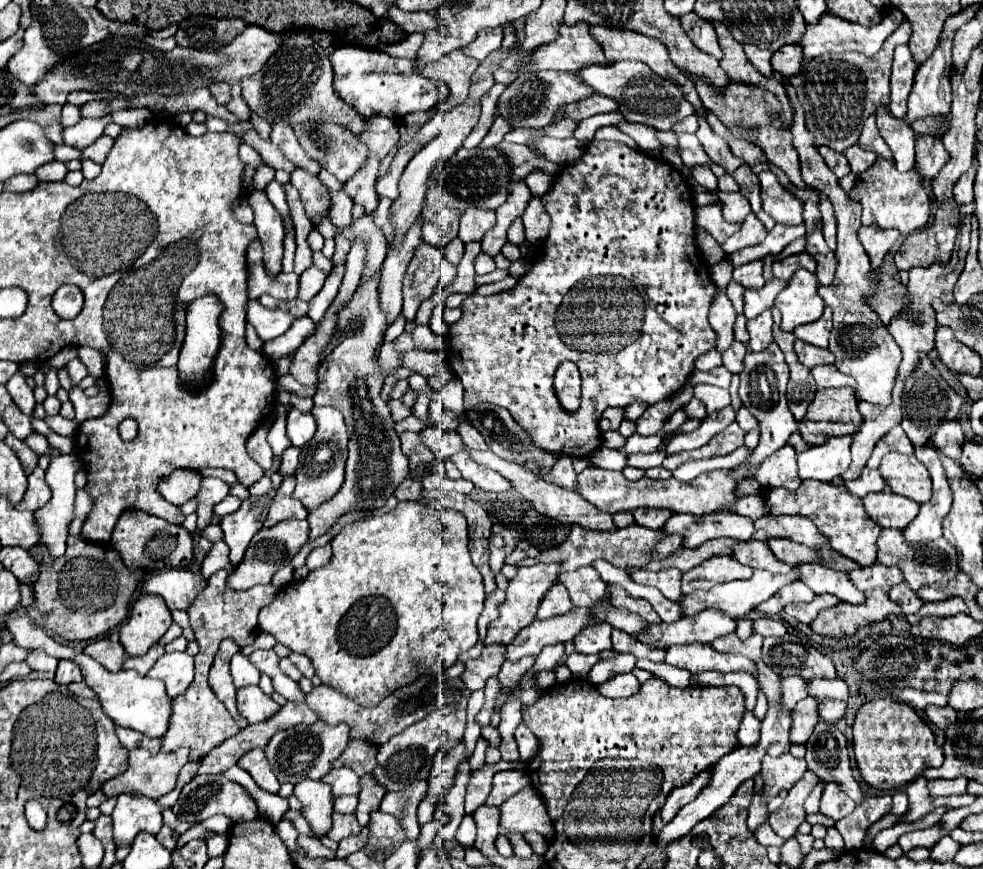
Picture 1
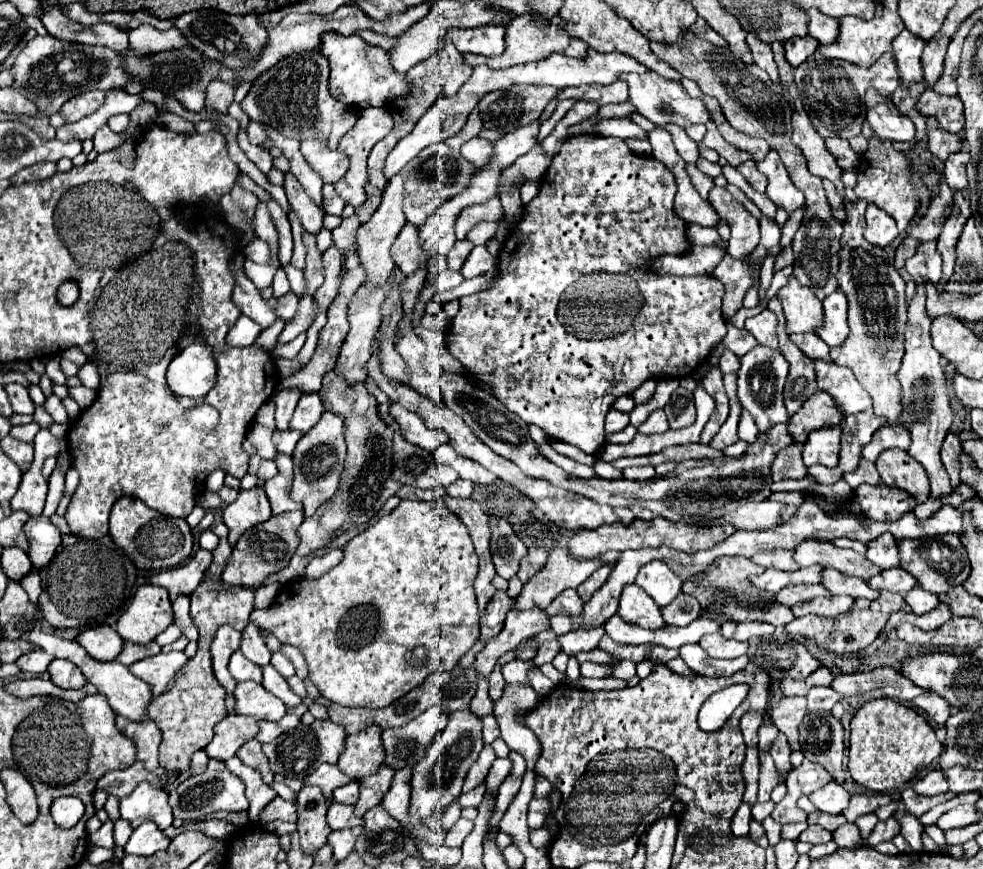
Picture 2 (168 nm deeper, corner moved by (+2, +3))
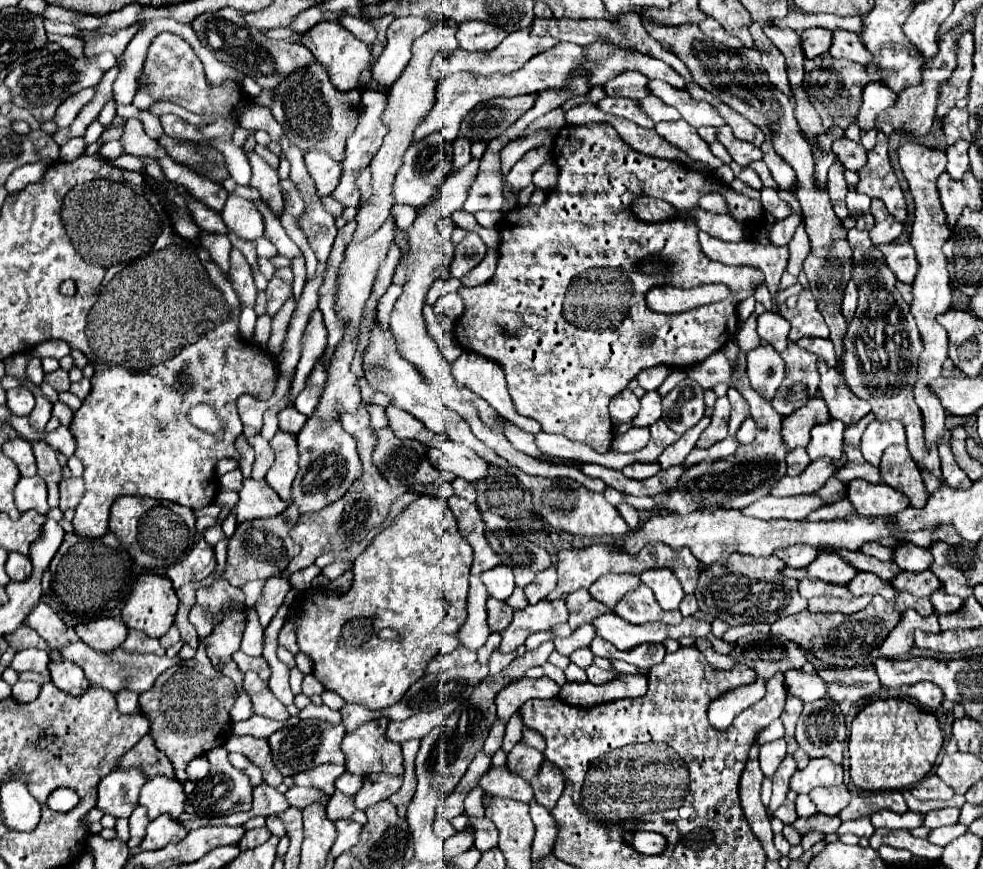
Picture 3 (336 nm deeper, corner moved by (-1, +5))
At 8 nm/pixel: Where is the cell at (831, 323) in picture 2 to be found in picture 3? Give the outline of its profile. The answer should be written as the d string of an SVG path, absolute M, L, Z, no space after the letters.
M851 280L851 282L847 284L847 288L845 288L845 296L843 296L843 304L841 304L841 308L843 308L843 316L845 316L845 320L851 322L853 314L855 314L855 308L857 308L857 286L853 284L853 280Z

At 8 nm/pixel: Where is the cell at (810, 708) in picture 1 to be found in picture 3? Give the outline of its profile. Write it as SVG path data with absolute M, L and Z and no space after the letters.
M789 696L787 698L787 704L785 704L785 710L781 714L781 722L785 726L785 740L787 740L787 752L793 754L799 744L795 740L795 724L797 724L797 718L801 714L801 708L803 708L803 702L795 696Z

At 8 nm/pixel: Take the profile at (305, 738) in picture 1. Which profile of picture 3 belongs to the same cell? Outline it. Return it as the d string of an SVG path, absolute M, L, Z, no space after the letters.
M301 720L295 726L287 726L269 736L269 746L273 752L273 764L283 776L295 776L303 770L315 768L319 764L345 764L345 756L341 752L341 740L347 734L343 724L329 724L321 720Z

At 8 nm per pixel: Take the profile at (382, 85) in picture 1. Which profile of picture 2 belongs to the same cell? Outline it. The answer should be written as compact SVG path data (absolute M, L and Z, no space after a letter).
M324 34L320 38L320 54L330 64L330 94L340 102L368 108L368 106L384 106L392 98L408 94L408 82L402 74L398 74L390 66L388 52L378 46L366 44L358 34L342 36L342 34Z

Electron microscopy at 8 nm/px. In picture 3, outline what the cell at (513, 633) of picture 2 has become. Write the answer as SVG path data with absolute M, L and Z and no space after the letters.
M565 598L557 600L541 600L537 604L529 604L523 610L513 612L513 622L501 632L501 646L499 652L507 654L521 646L527 636L539 630L551 630L553 626L567 622L569 612L565 608Z

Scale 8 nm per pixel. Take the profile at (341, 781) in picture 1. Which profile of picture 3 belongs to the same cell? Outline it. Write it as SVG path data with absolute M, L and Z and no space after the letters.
M321 764L317 768L311 768L307 772L295 774L293 780L297 786L313 786L325 792L327 796L333 796L335 792L335 780L345 772L345 766L337 764Z

